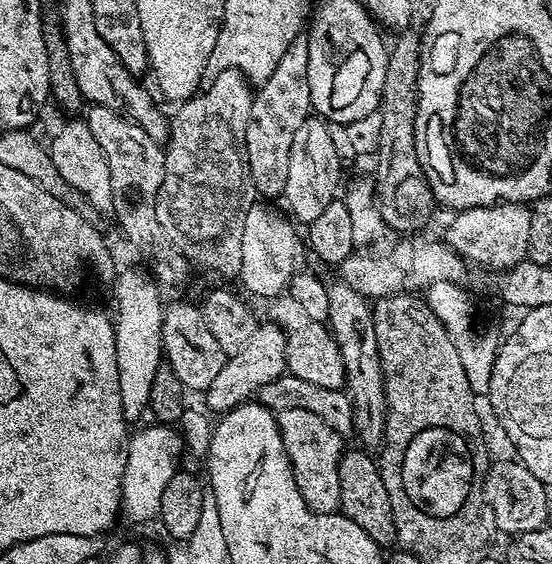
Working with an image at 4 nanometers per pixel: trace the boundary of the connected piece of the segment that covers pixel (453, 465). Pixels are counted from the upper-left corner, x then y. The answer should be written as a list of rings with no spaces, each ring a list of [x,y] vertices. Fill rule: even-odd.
[[[430,427],[408,444],[400,461],[405,487],[414,500],[439,518],[450,518],[471,501],[470,485],[476,482],[472,446],[465,437],[444,427]]]

